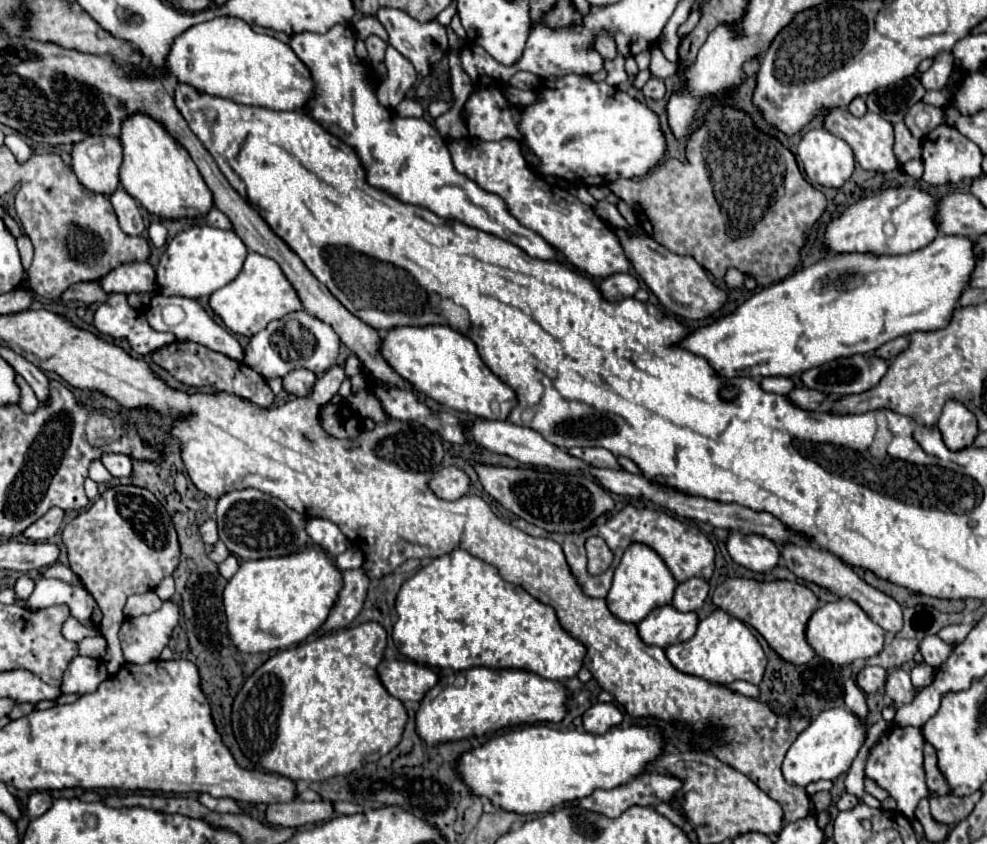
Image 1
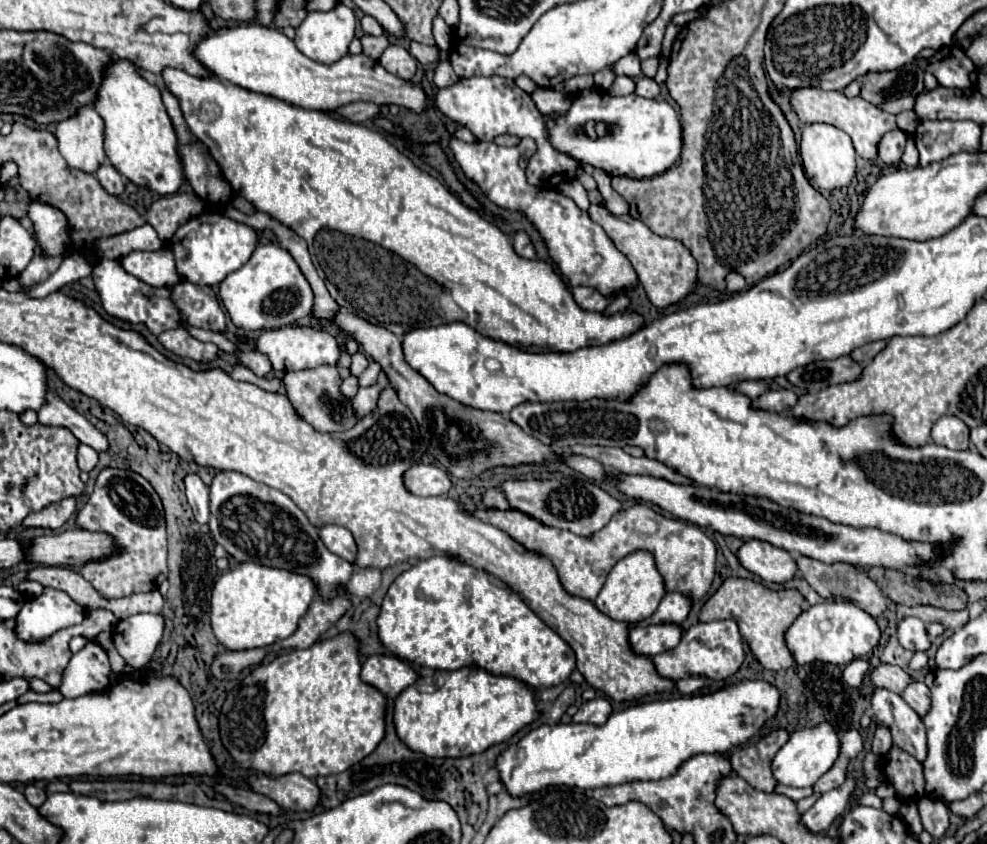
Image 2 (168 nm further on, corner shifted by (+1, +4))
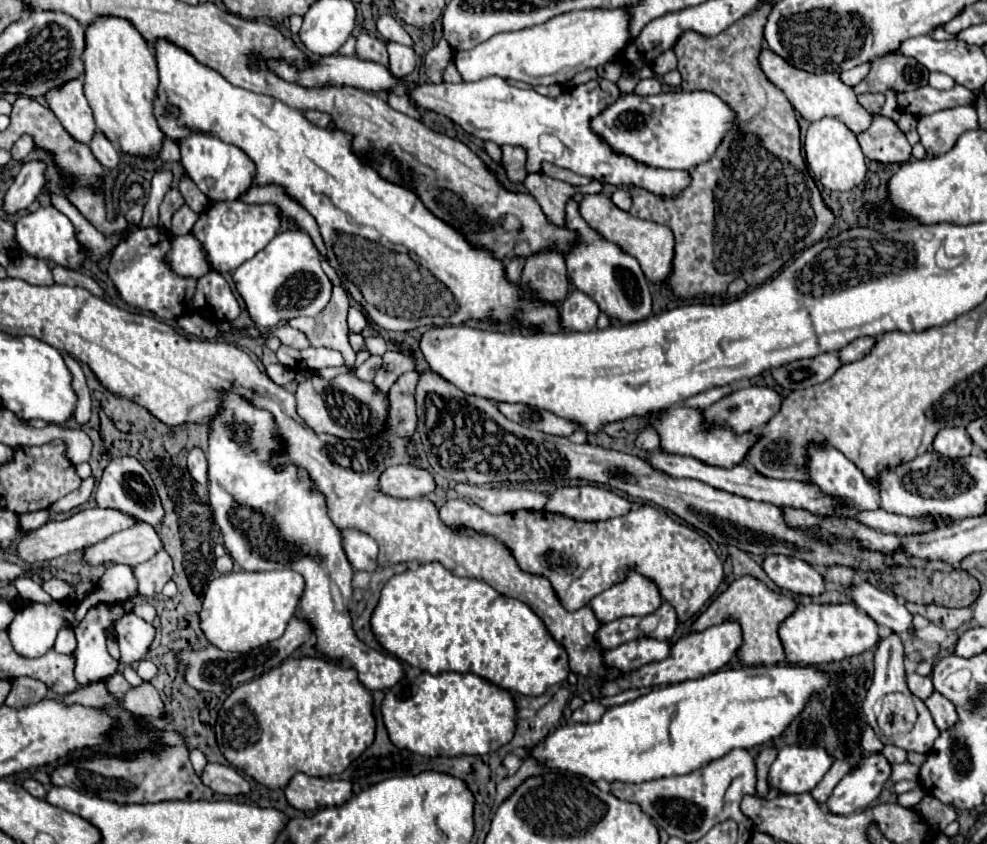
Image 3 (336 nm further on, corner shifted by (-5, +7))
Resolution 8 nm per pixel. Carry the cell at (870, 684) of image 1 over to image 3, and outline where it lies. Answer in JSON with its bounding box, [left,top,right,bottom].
[906,672,934,700]

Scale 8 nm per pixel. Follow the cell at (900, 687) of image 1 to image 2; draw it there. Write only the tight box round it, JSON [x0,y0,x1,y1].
[902,681,930,715]

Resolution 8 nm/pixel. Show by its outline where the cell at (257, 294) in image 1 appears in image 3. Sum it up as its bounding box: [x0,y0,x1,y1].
[232,228,332,326]

